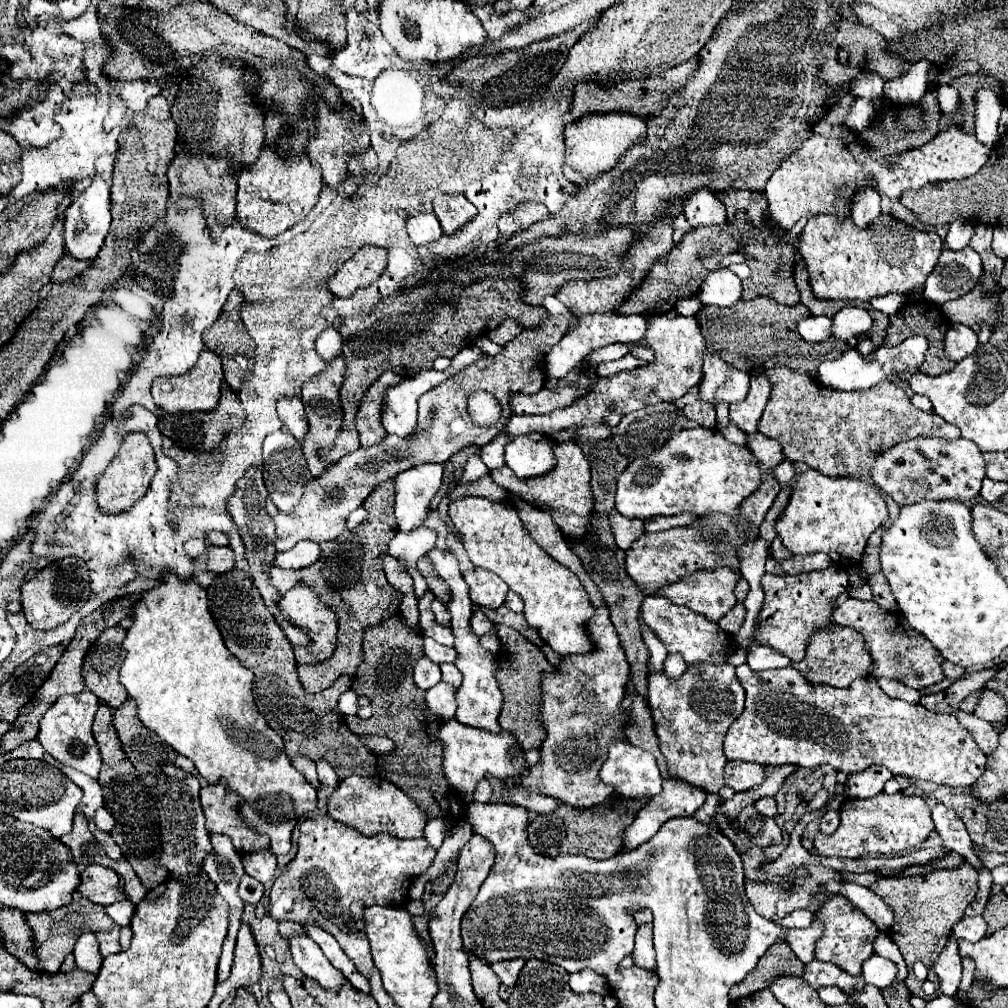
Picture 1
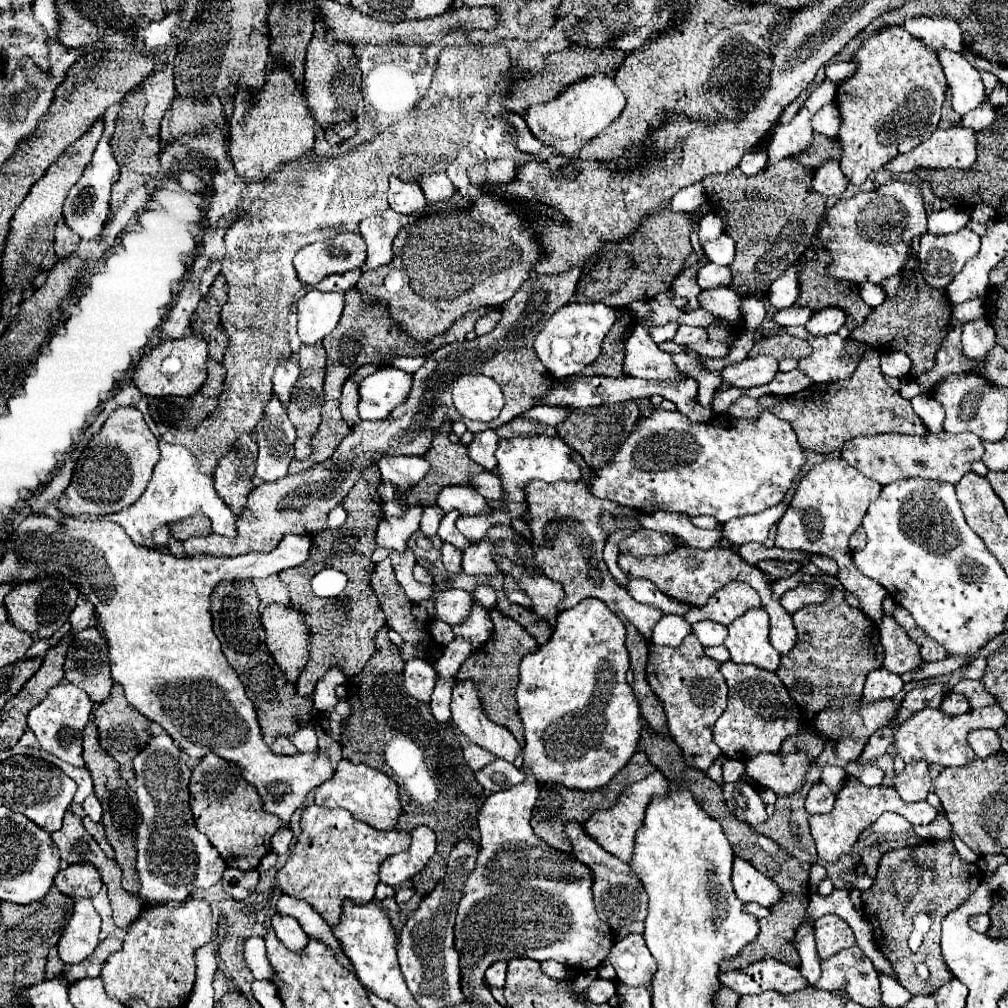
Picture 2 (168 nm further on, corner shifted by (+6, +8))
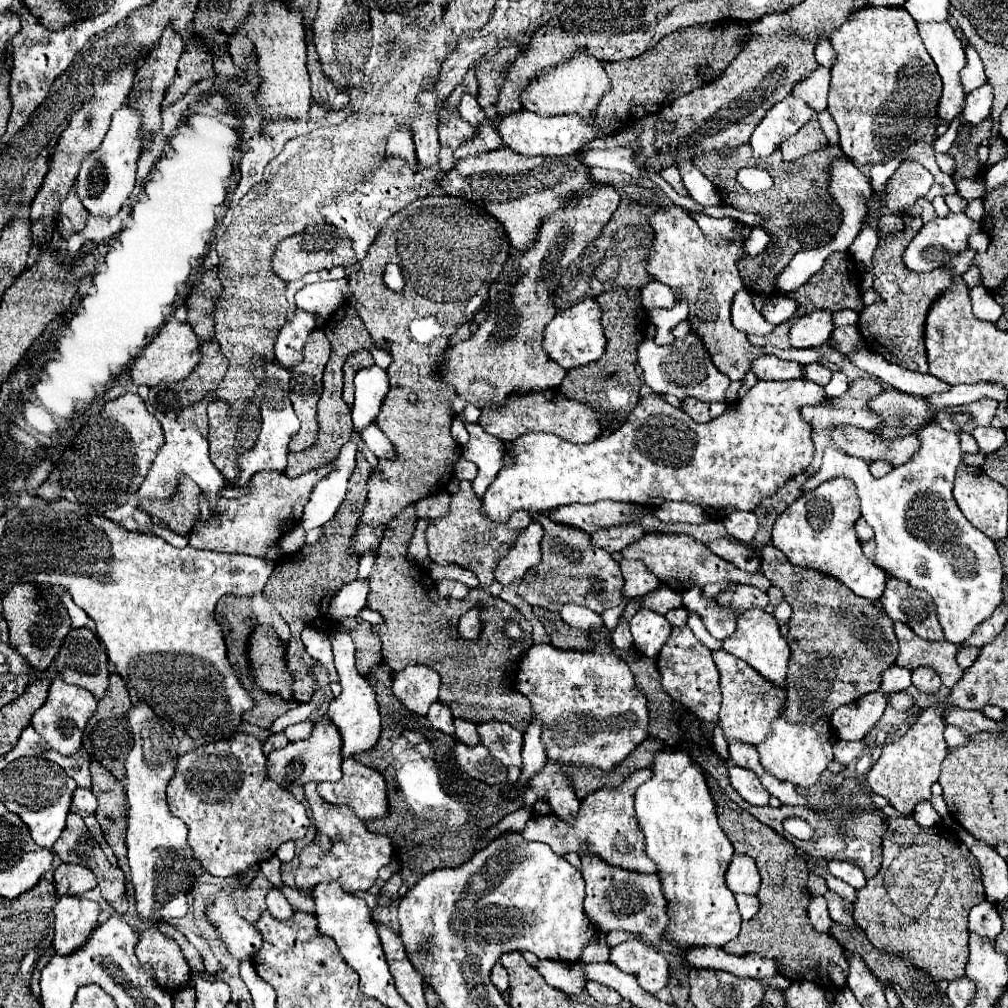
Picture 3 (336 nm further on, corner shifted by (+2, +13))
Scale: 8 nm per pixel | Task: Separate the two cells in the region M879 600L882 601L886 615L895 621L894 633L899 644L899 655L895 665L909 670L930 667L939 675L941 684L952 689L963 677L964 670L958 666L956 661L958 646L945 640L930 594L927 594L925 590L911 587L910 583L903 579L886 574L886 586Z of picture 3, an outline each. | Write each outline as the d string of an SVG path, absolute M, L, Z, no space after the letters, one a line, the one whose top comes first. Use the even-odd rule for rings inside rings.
M886 574L886 586L879 600L890 619L905 623L922 639L945 640L934 601L927 591L915 589L907 581Z
M895 621L894 633L899 644L899 655L895 665L909 670L930 667L939 675L941 684L948 689L952 689L963 677L964 670L956 661L958 646L955 643L922 639L900 621Z

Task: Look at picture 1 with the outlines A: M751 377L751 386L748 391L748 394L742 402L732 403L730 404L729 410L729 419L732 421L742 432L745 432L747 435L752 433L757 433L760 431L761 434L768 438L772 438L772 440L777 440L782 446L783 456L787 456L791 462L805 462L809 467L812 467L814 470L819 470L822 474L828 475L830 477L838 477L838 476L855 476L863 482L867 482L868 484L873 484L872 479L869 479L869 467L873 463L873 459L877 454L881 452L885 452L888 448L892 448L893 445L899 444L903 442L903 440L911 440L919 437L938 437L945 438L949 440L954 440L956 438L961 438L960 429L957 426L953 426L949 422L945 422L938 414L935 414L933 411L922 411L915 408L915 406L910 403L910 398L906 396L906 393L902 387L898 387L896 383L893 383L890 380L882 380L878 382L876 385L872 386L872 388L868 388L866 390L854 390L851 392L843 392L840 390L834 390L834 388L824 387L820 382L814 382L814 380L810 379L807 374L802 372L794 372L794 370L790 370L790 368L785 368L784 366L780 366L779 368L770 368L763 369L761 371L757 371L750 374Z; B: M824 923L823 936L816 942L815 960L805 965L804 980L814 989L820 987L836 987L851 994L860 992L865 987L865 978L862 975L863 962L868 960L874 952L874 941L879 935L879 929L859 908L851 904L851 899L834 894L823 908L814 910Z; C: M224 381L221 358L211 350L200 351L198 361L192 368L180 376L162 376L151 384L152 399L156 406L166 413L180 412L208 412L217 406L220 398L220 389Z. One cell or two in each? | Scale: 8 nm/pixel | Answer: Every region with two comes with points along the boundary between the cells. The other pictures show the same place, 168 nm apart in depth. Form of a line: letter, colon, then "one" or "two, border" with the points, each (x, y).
A: two, border (762, 370), (772, 383), (772, 388), (763, 412), (757, 421), (757, 430)
B: two, border (815, 959), (835, 963), (853, 975), (860, 975)
C: one

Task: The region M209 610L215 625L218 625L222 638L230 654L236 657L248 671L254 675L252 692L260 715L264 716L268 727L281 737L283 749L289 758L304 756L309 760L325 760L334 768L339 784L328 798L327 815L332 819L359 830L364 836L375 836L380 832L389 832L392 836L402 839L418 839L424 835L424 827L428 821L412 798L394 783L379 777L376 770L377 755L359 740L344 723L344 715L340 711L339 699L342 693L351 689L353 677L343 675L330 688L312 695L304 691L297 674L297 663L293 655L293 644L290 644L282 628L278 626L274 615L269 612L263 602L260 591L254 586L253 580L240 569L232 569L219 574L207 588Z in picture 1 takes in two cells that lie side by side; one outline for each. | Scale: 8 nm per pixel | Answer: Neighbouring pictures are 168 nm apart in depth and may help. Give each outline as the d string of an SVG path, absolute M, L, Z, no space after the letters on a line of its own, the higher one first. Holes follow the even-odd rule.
M232 569L225 574L219 574L207 588L209 598L209 610L213 616L215 625L218 625L222 638L230 654L236 657L248 671L254 675L252 692L254 701L260 715L264 716L268 727L272 728L281 737L283 749L289 758L304 756L309 760L325 760L334 768L338 779L351 775L362 777L377 776L377 755L367 748L359 740L357 734L353 734L344 723L344 715L340 711L339 699L342 693L351 689L353 677L343 675L334 682L330 688L312 695L304 691L297 674L297 663L293 655L293 644L290 644L282 628L278 626L274 615L269 612L263 602L260 591L254 586L253 580L240 569Z
M351 775L339 779L338 787L329 797L327 815L359 830L364 836L389 832L396 838L418 839L424 835L424 827L428 821L425 812L422 812L403 790L379 775L371 777Z

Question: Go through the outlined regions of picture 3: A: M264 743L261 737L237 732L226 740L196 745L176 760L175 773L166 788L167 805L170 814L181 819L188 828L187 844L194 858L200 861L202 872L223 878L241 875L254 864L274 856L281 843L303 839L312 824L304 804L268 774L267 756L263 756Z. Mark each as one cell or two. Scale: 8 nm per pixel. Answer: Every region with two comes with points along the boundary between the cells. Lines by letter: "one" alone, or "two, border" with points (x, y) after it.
A: one

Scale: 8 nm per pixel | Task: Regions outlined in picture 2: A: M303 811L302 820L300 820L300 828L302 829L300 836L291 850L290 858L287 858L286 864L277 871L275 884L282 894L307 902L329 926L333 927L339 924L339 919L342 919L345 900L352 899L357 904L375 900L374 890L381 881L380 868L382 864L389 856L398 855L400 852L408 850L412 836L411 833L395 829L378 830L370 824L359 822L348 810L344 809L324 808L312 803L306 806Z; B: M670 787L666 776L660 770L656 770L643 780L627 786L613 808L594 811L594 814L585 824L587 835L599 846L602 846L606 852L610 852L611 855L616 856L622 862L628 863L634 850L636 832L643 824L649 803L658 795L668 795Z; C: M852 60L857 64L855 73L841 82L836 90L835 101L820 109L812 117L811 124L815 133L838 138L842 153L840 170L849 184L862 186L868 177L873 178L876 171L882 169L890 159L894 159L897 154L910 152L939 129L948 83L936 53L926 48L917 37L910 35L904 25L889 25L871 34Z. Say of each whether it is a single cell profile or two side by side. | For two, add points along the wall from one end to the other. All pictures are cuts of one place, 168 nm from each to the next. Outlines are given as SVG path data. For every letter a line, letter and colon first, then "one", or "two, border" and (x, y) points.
A: one
B: one
C: two, border (835, 101), (835, 109), (839, 115), (837, 136)

